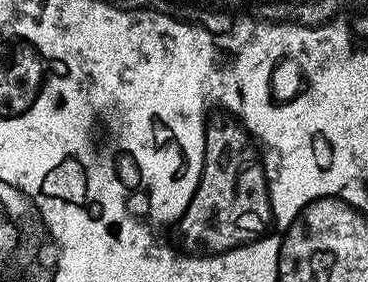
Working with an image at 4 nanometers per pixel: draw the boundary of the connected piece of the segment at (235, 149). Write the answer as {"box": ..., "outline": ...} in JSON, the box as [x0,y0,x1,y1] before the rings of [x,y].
{"box":[125,99,277,260],"outline":[[[220,99],[209,100],[201,115],[201,169],[197,172],[193,192],[189,192],[189,200],[185,200],[185,208],[162,222],[148,195],[139,188],[134,186],[127,194],[125,208],[129,216],[139,221],[156,240],[163,236],[165,252],[173,252],[173,256],[181,256],[181,260],[218,260],[232,252],[253,248],[253,244],[265,244],[269,236],[277,236],[277,207],[273,205],[273,180],[269,180],[269,152],[265,152],[265,140],[249,128],[241,112],[229,108],[229,104],[221,104]]]}

